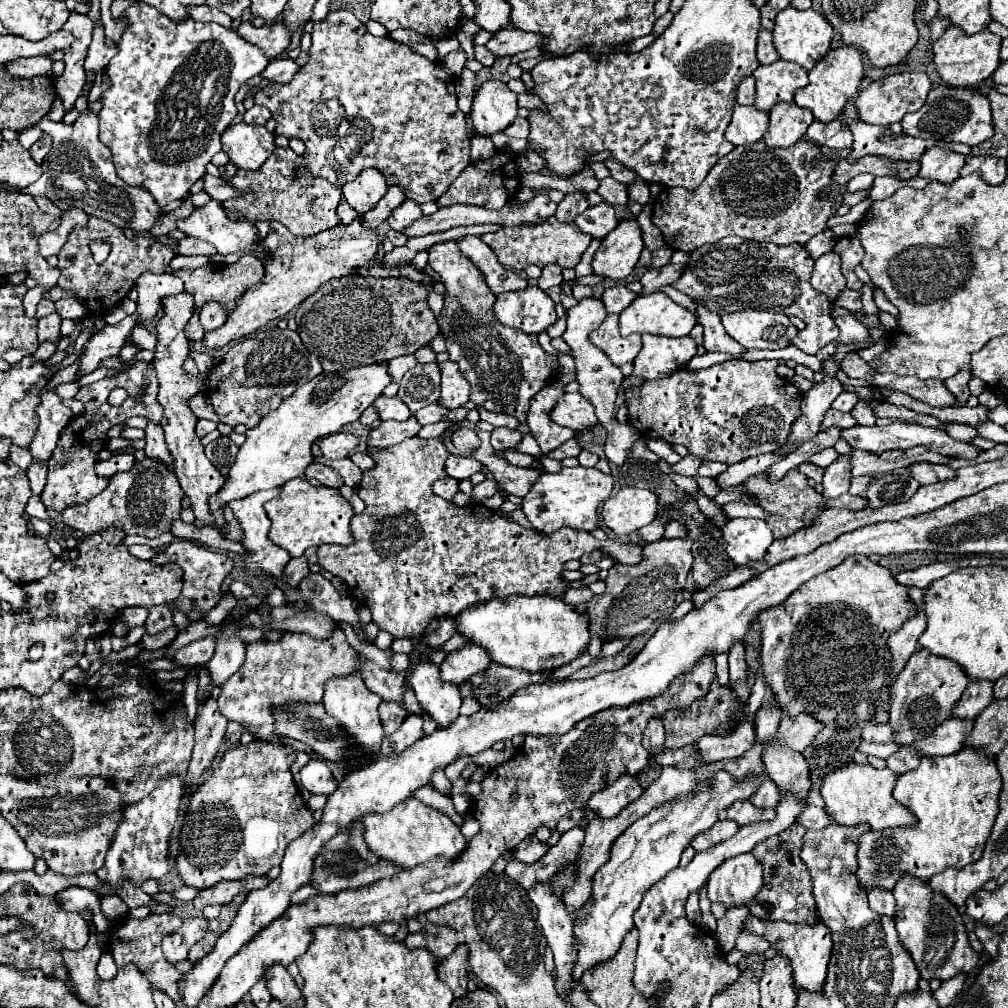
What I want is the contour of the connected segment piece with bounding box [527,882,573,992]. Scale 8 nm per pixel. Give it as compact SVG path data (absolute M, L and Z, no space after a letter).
M547 882L535 884L527 894L537 906L537 920L543 928L549 948L555 954L555 986L561 992L561 988L569 984L569 964L573 964L573 918Z

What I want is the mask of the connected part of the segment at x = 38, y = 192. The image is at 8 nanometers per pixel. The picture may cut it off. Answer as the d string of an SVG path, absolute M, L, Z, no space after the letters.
M87 110L73 126L53 122L49 120L49 116L45 116L37 126L53 136L53 148L43 160L43 176L35 184L23 188L23 192L29 192L31 196L45 196L53 202L61 200L65 206L81 208L89 216L109 220L119 228L131 228L137 232L151 230L153 222L161 216L159 206L153 202L153 196L149 196L149 192L125 184L115 174L111 152L97 138L97 114Z

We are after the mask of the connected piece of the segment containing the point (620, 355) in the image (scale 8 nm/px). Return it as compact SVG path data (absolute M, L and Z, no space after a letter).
M607 314L603 324L589 334L589 340L599 346L617 368L621 368L623 376L631 376L633 360L641 350L641 334L623 338L619 334L619 314Z

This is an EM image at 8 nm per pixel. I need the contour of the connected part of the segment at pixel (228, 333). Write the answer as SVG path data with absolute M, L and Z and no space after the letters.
M359 218L353 220L351 224L339 224L337 228L319 232L309 238L293 236L283 224L277 224L275 220L269 222L269 226L271 228L267 238L261 240L263 246L261 256L265 258L263 260L265 276L261 278L261 282L243 292L243 296L237 300L235 308L229 312L227 322L221 328L205 332L203 344L211 350L241 340L275 318L283 318L293 308L297 308L305 298L309 298L323 282L345 276L353 268L369 266L379 246L377 230L365 228Z

